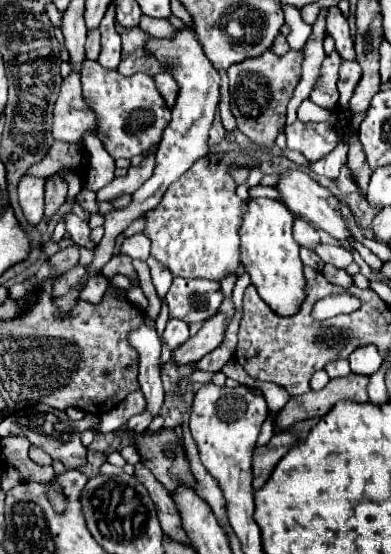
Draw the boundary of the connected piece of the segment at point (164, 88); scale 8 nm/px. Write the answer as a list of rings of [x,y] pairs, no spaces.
[[[167,72],[157,74],[157,76],[155,76],[155,82],[157,82],[157,88],[159,88],[161,96],[165,98],[165,103],[171,109],[175,106],[175,98],[177,98],[179,84],[177,84],[175,78],[171,78],[171,74],[167,74]]]

